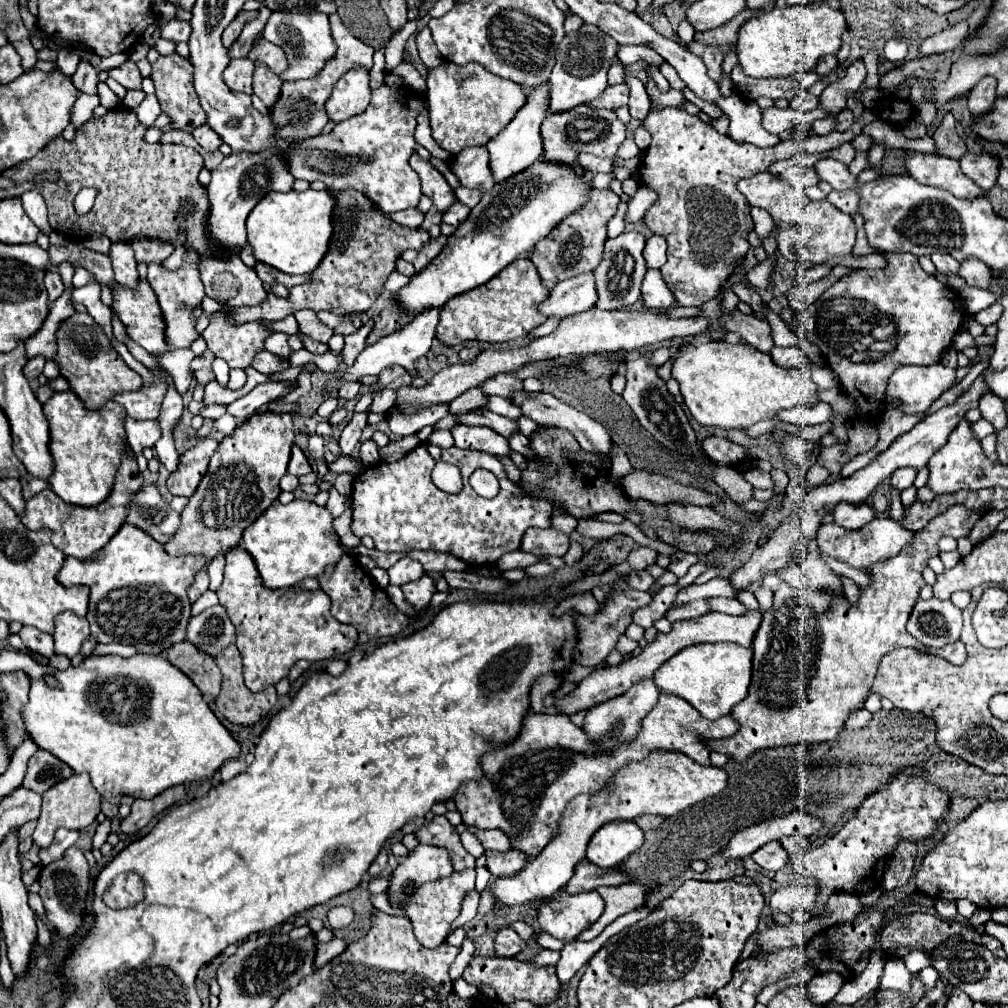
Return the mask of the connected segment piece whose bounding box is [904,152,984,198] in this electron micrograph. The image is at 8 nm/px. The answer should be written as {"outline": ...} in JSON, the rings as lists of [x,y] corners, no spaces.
{"outline":[[[906,152],[904,168],[920,184],[940,186],[944,190],[950,190],[956,198],[976,198],[984,194],[982,188],[978,188],[968,176],[964,176],[958,160],[948,156]]]}

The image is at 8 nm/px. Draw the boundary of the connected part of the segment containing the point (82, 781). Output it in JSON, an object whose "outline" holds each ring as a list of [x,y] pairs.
{"outline":[[[72,774],[70,778],[58,782],[56,786],[48,788],[42,794],[42,814],[38,818],[38,826],[32,834],[34,844],[38,844],[40,848],[46,848],[48,842],[52,842],[52,836],[56,832],[56,828],[68,828],[68,830],[82,830],[86,826],[90,826],[96,816],[100,814],[100,794],[96,792],[96,788],[90,782],[88,774]]]}

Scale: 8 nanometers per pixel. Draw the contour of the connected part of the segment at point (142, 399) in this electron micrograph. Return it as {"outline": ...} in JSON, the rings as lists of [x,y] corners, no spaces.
{"outline":[[[150,370],[154,384],[142,384],[136,392],[120,392],[112,400],[124,406],[126,414],[134,420],[156,420],[160,412],[160,404],[168,390],[168,382],[160,374],[160,370]]]}

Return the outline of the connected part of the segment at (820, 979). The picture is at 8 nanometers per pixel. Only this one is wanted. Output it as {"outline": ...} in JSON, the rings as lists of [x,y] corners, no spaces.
{"outline":[[[838,972],[818,974],[812,978],[812,982],[808,983],[808,996],[814,1004],[826,1006],[828,1002],[834,1000],[842,984],[844,984],[844,978]]]}

